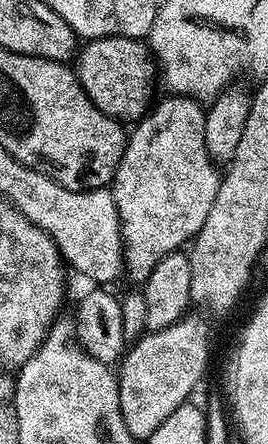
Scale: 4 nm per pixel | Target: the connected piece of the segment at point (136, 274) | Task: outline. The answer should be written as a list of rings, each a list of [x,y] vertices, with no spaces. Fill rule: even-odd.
[[[170,94],[165,98],[167,100],[159,99],[129,129],[126,149],[112,185],[122,227],[124,272],[138,286],[145,284],[148,274],[156,270],[156,262],[160,262],[160,258],[179,251],[193,241],[200,226],[204,226],[204,218],[208,218],[208,210],[212,210],[212,202],[216,202],[216,194],[222,185],[219,165],[208,154],[208,146],[204,142],[206,108],[190,96]]]

